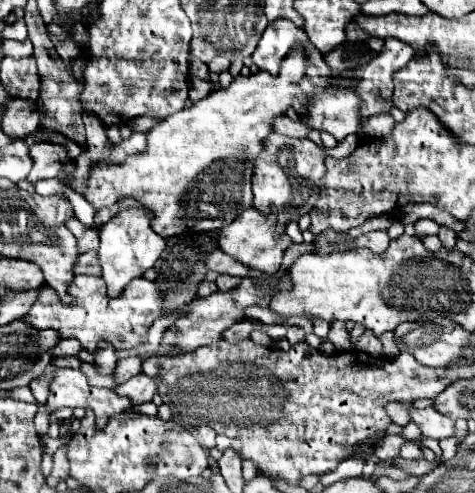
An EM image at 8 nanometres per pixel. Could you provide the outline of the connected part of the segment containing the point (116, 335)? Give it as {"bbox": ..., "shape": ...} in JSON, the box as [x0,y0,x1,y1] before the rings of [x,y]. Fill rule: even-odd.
{"bbox":[24,275,164,351],"shape":[[[76,275],[70,283],[70,295],[76,301],[72,305],[62,305],[58,293],[50,287],[44,287],[24,321],[44,329],[56,329],[60,331],[62,339],[74,337],[88,351],[96,351],[102,341],[110,341],[116,349],[132,349],[146,343],[148,329],[162,315],[164,303],[164,293],[158,291],[156,281],[144,277],[130,281],[130,285],[126,285],[120,297],[110,297],[106,291],[106,281],[102,281],[102,277]]]}

